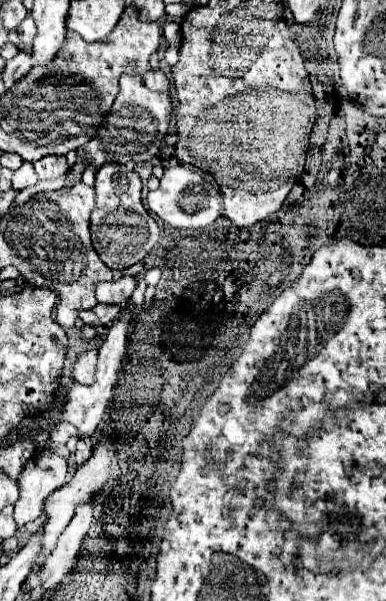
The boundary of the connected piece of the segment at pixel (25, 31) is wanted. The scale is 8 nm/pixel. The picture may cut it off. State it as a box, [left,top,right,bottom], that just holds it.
[17,16,35,52]

